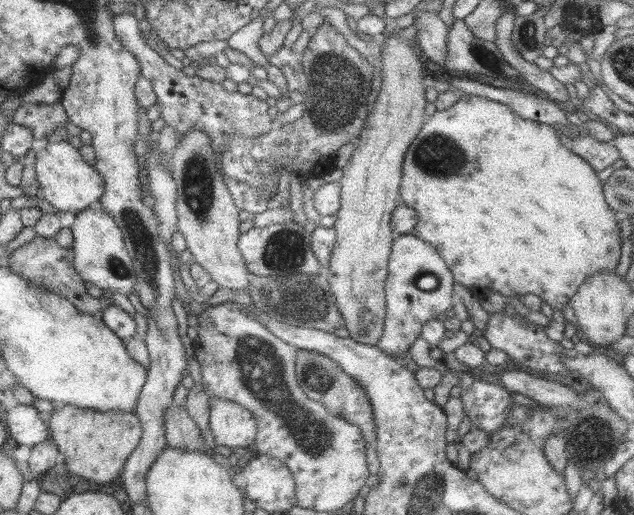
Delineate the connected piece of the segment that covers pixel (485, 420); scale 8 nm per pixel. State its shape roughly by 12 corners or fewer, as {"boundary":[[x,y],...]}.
{"boundary":[[475,377],[460,394],[472,429],[498,431],[510,417],[506,388]]}

